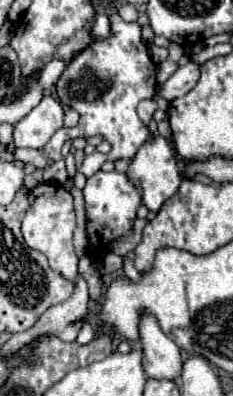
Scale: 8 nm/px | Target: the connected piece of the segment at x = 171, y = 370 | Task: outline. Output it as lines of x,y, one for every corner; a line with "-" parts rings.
142,314
140,344
144,350
144,370
154,380
176,380
182,370
180,348
160,330
152,314

